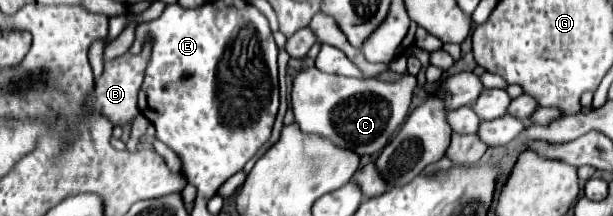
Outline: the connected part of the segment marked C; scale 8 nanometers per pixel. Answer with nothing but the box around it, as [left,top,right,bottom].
[291,68,416,156]

